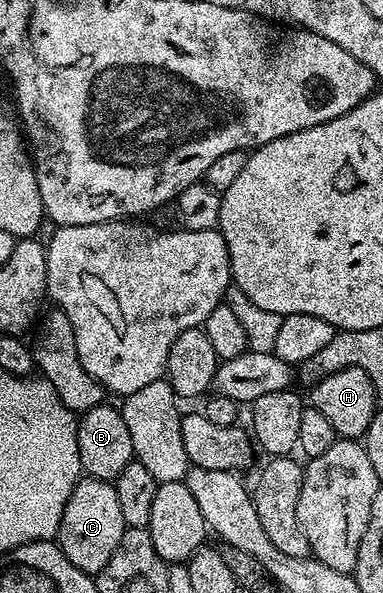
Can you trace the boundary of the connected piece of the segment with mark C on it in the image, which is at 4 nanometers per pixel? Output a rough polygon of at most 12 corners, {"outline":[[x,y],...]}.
{"outline":[[82,478],[55,540],[96,574],[125,529],[116,487]]}

